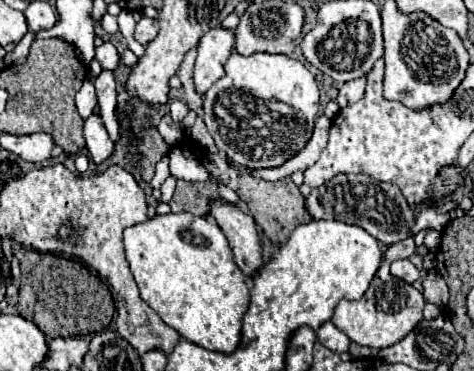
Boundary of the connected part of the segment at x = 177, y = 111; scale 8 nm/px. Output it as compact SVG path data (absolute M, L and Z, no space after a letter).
M173 100L171 102L171 118L175 120L175 122L181 122L185 116L187 116L187 112L189 112L189 108L187 108L187 104L185 102L181 102L181 100Z

